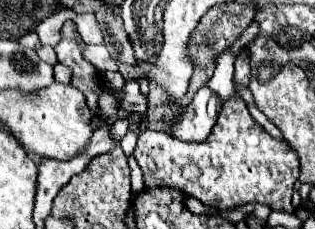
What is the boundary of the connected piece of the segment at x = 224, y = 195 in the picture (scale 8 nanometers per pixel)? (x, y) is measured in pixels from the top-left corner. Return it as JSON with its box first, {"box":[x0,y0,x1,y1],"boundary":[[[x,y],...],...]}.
{"box":[133,96,299,212],"boundary":[[[235,96],[227,104],[223,104],[219,120],[207,142],[187,144],[187,142],[169,138],[165,132],[145,128],[137,138],[137,146],[135,146],[133,154],[137,158],[137,164],[143,170],[145,188],[179,188],[181,192],[201,200],[205,206],[213,206],[217,210],[231,210],[231,208],[237,208],[247,202],[261,202],[261,204],[269,204],[273,210],[293,212],[291,194],[293,194],[293,186],[299,178],[299,156],[285,140],[275,140],[273,136],[269,136],[253,120],[253,116],[247,110],[247,104],[239,96]]]}

